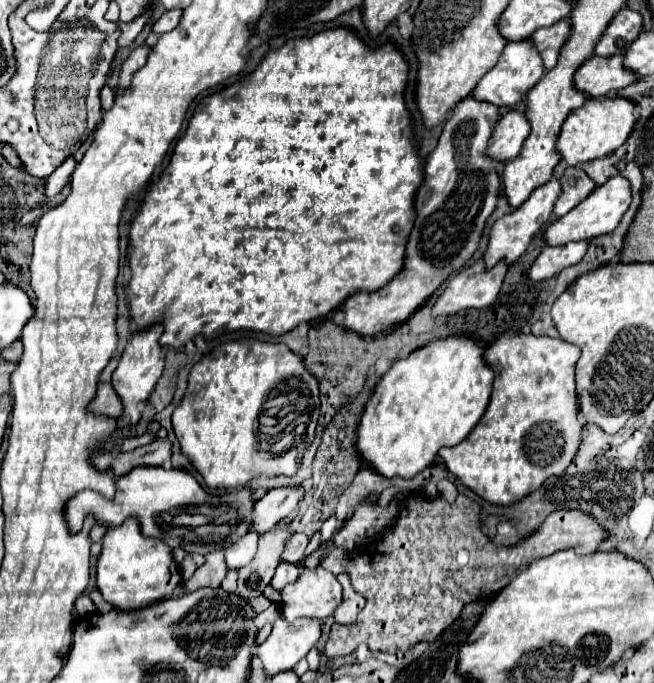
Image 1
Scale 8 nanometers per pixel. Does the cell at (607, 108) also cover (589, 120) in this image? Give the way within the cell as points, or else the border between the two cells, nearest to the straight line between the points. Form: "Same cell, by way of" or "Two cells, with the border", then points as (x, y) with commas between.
Same cell, by way of (598, 117)

